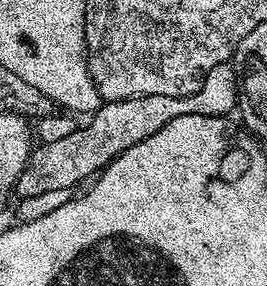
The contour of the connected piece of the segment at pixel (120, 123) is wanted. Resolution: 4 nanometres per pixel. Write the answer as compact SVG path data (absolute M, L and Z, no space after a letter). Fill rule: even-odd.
M221 63L212 69L198 87L190 95L180 97L164 97L153 95L152 97L132 97L124 101L103 102L102 108L94 115L91 123L83 122L74 133L68 137L60 138L55 142L41 143L31 150L30 161L26 164L24 173L20 173L16 195L18 199L35 199L44 193L55 192L60 189L77 188L77 183L85 184L91 177L97 176L106 166L109 165L120 153L132 149L132 145L140 145L144 137L152 137L152 133L160 133L168 121L176 121L176 117L185 115L221 115L229 116L238 106L238 84L240 75L230 63Z

